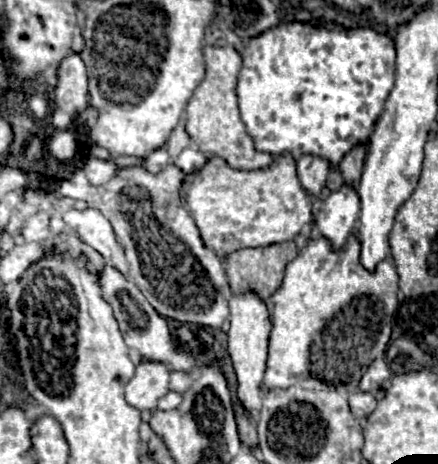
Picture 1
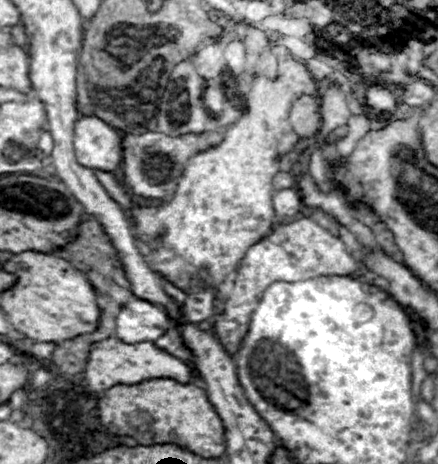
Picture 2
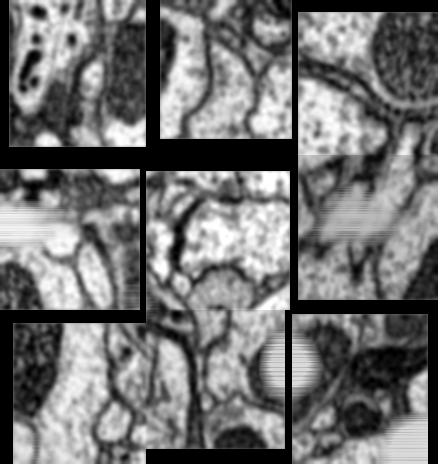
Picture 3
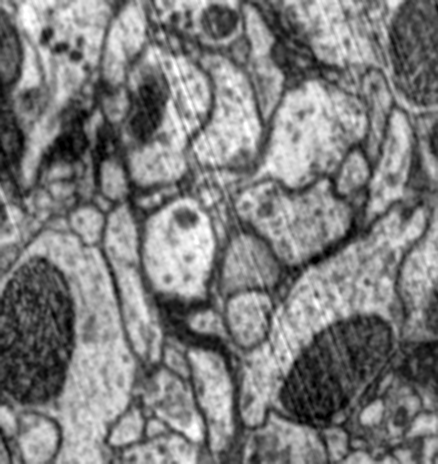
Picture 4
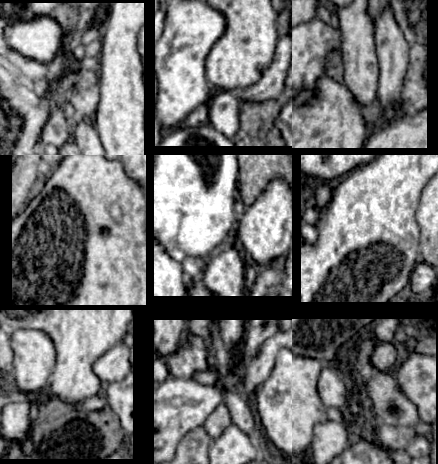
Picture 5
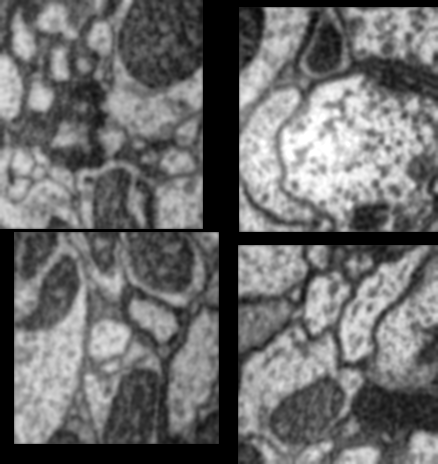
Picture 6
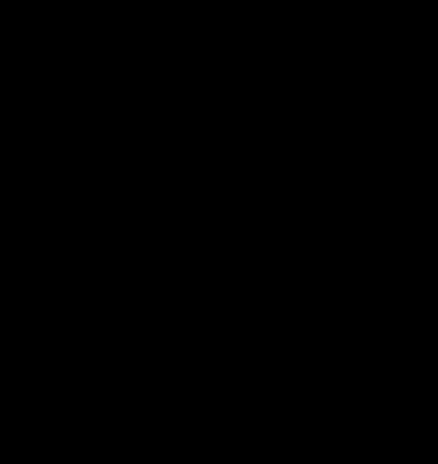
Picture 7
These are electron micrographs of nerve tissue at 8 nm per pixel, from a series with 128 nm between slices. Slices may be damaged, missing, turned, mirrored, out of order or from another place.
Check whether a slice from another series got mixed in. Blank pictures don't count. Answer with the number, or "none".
none

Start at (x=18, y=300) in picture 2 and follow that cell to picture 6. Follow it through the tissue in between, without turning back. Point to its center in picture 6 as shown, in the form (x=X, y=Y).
(x=275, y=382)

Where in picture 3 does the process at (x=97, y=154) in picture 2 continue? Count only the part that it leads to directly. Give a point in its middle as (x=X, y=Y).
(x=115, y=425)

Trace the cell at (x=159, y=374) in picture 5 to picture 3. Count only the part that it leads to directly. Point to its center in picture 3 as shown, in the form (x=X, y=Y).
(x=141, y=435)

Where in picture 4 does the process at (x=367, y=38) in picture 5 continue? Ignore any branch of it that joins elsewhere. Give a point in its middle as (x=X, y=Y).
(x=356, y=171)

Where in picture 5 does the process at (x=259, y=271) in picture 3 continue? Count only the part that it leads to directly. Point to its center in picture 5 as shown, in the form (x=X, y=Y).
(x=306, y=139)

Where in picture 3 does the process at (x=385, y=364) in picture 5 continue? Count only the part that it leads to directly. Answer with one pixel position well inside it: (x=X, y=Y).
(x=329, y=416)

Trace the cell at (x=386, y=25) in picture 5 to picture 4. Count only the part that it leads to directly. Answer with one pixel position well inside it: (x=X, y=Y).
(x=387, y=186)

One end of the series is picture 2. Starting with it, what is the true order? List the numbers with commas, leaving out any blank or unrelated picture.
2, 6, 1, 3, 4, 5

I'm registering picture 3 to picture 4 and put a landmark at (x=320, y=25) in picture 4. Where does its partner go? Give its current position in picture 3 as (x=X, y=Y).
(x=308, y=29)

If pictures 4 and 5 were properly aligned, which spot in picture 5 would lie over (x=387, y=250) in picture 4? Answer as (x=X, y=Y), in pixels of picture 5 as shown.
(x=404, y=182)

